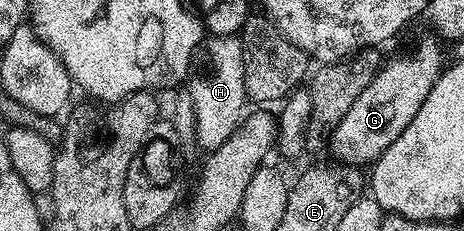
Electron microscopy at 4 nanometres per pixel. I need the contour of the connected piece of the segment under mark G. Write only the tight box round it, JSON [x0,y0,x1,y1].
[329,35,445,166]

